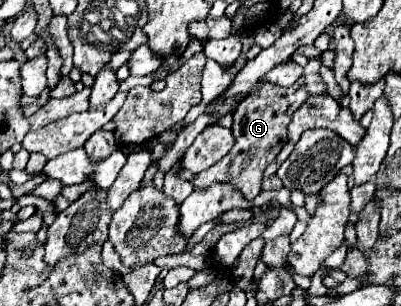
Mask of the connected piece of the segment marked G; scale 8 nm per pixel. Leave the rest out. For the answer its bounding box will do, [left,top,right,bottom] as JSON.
[191,58,325,200]

